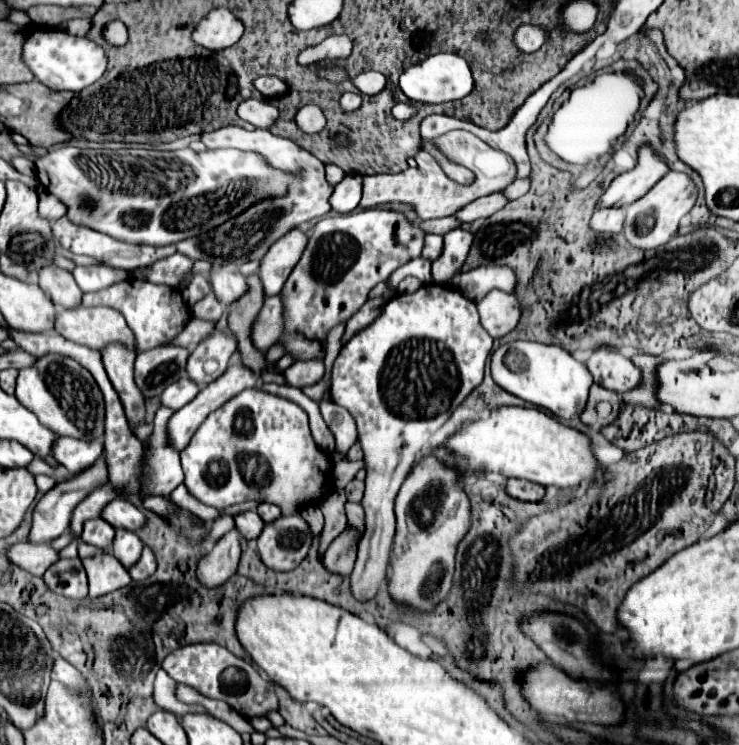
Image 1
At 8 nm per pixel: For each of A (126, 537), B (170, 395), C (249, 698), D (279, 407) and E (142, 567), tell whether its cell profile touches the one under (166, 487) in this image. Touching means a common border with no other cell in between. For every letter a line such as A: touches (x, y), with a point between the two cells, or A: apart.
A: apart
B: touches (168, 407)
C: apart
D: touches (182, 466)
E: apart

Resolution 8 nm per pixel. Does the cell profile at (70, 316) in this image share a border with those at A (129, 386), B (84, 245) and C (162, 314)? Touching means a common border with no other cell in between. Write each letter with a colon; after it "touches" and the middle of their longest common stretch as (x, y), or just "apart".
A: touches (120, 343)
B: apart
C: touches (123, 318)

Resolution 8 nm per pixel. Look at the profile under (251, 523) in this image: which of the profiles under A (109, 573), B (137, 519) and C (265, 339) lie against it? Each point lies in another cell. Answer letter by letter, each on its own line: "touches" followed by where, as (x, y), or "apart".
A: apart
B: apart
C: apart

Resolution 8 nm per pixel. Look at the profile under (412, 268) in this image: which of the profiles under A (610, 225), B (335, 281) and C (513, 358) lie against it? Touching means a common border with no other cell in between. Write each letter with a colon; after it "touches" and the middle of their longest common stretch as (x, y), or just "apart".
A: apart
B: touches (401, 265)
C: apart

